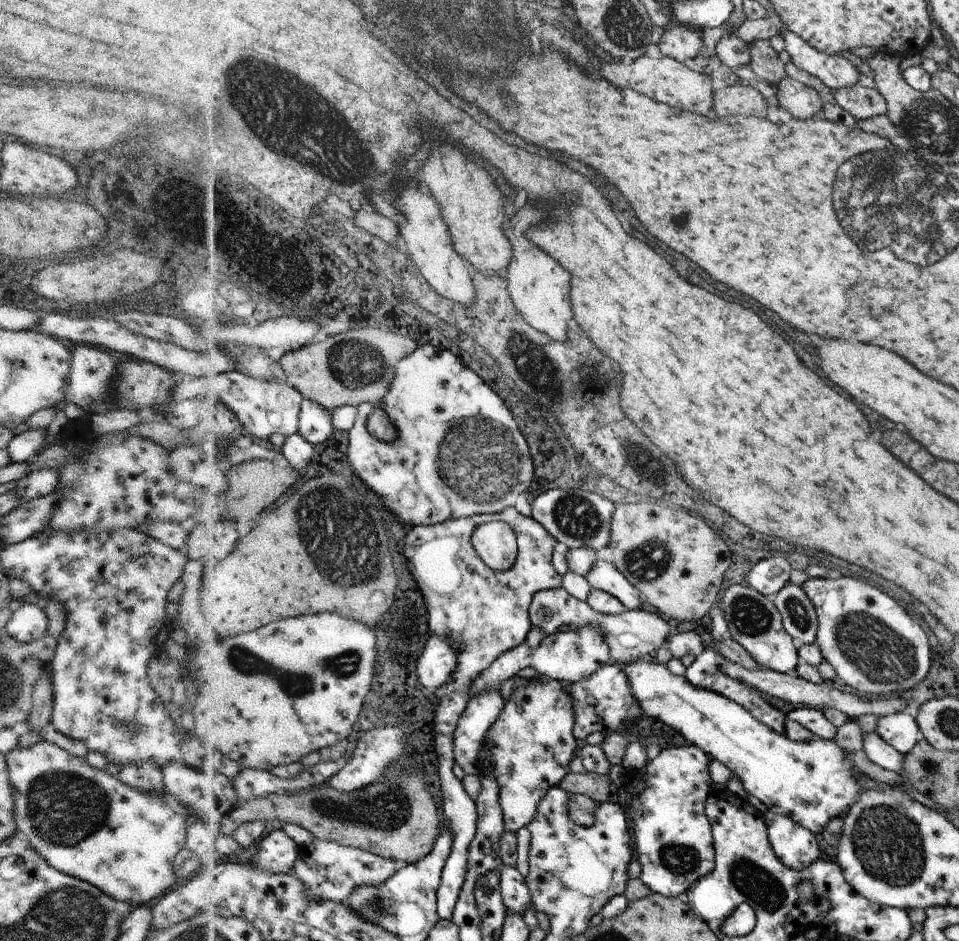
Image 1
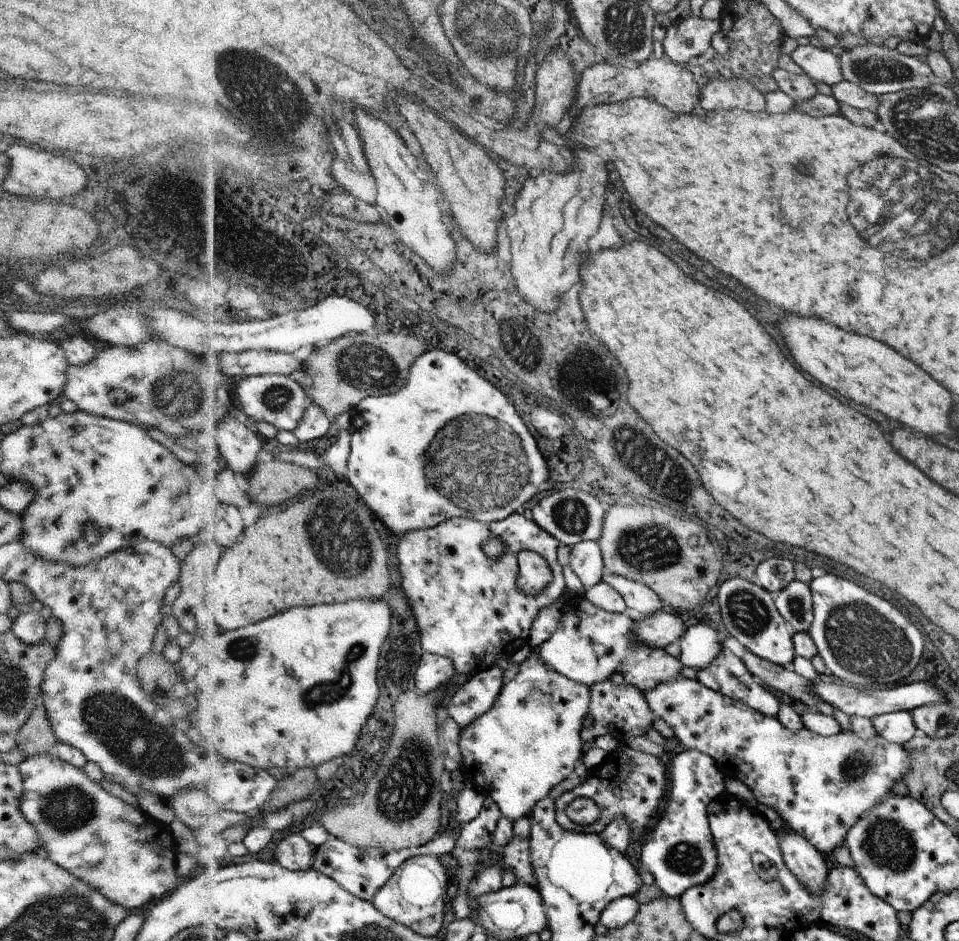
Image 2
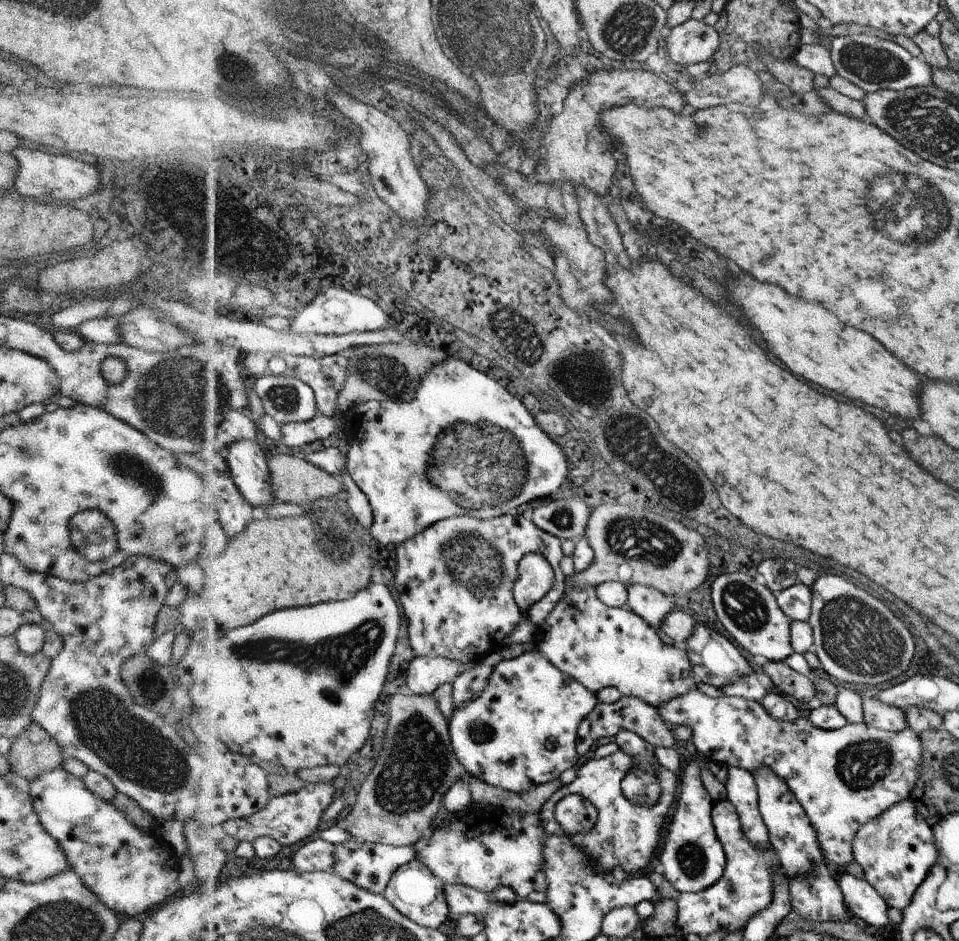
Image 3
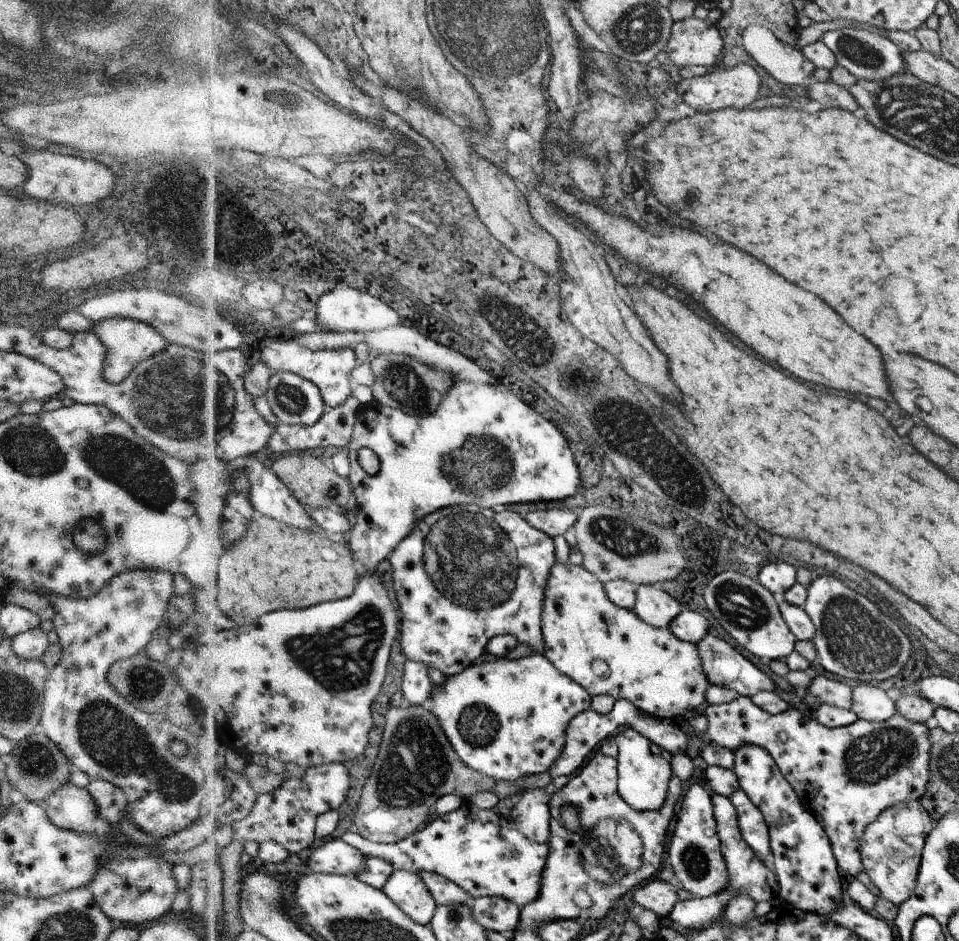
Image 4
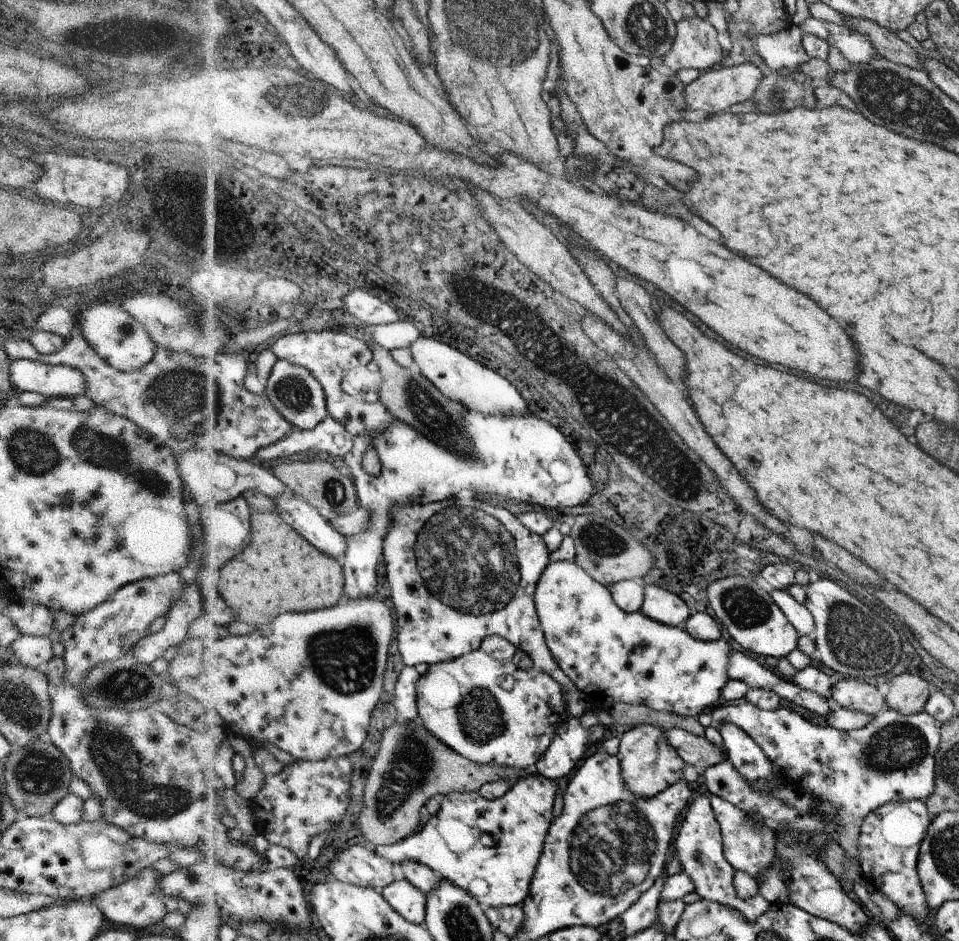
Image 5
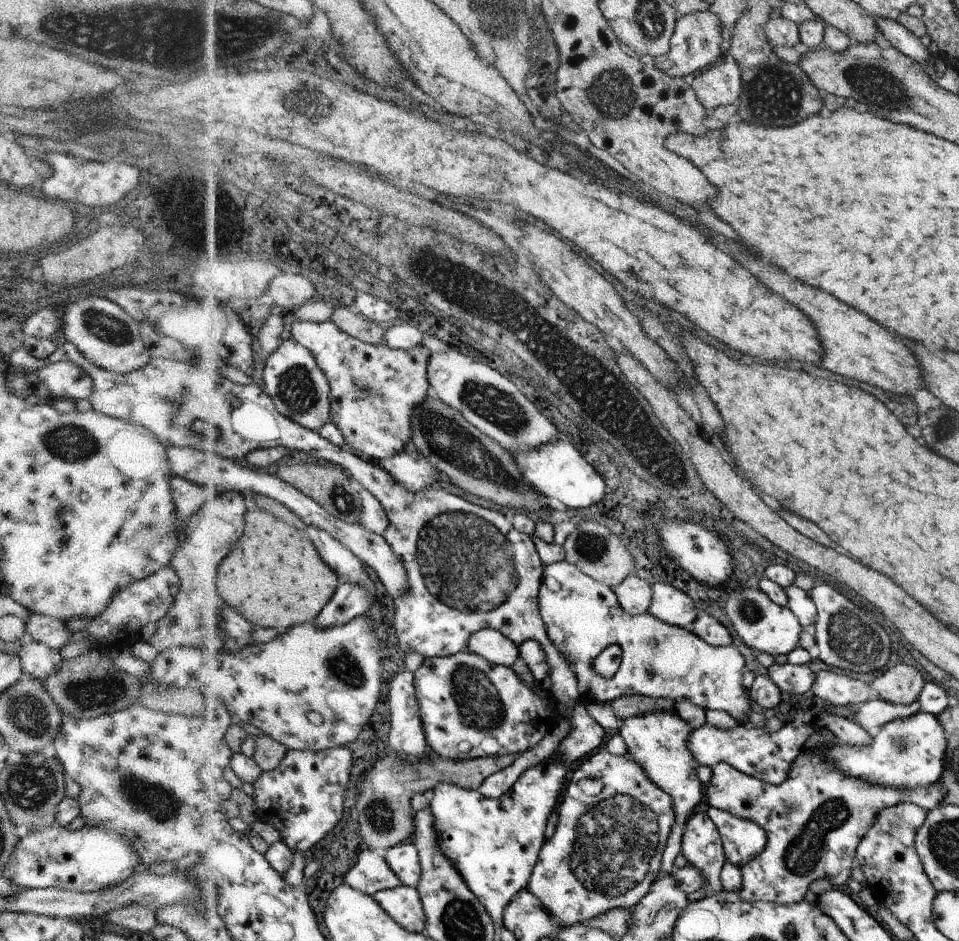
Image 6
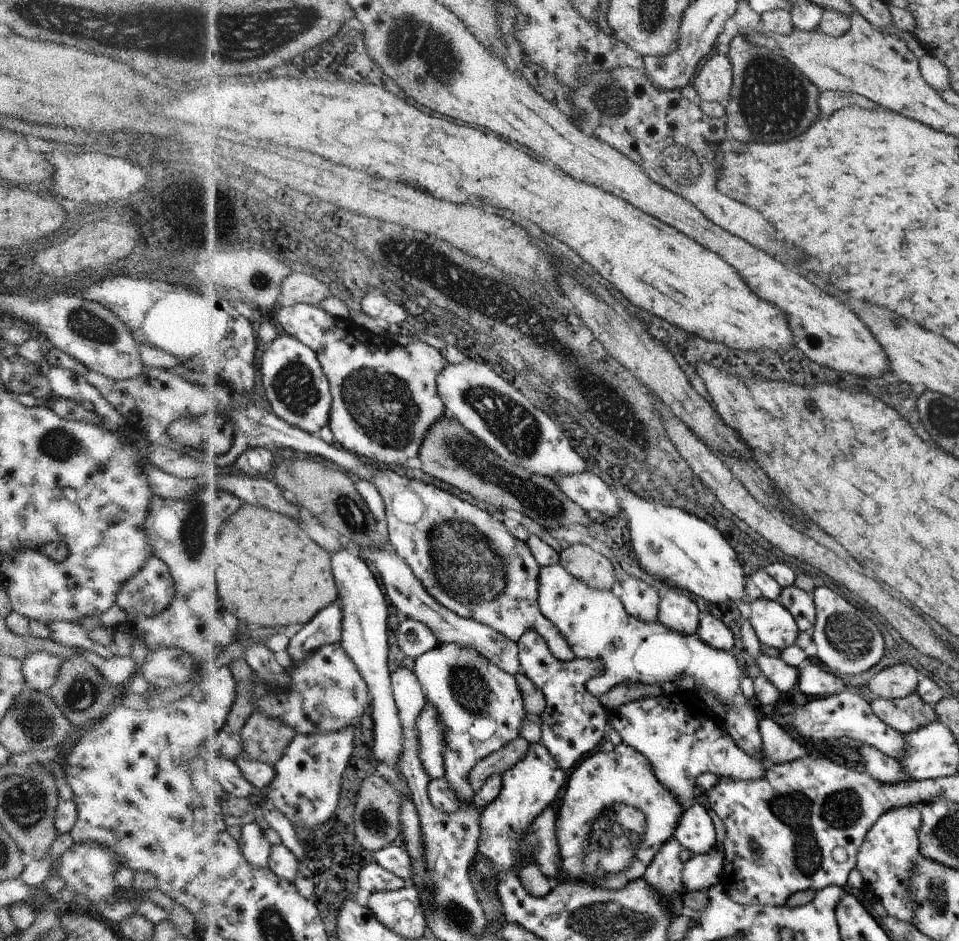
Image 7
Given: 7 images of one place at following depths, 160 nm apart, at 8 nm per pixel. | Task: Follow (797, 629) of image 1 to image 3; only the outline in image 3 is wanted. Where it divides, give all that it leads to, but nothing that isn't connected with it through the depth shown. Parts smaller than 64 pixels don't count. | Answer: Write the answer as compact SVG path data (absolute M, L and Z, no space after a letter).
M793 584L776 594L777 603L793 621L807 621L811 613L811 587L805 584Z

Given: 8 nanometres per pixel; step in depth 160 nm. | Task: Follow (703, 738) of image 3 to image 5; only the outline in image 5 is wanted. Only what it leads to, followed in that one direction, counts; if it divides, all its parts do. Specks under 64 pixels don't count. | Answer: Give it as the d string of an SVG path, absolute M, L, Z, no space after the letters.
M744 700L738 701L737 705L724 703L714 708L712 712L711 725L714 728L718 729L720 726L722 726L722 724L732 723L733 725L745 729L745 731L749 733L749 735L753 737L755 741L757 741L760 748L762 748L762 750L765 752L765 755L772 761L772 764L786 776L789 787L792 787L798 793L812 791L816 796L818 796L819 799L830 801L839 810L839 827L837 828L836 832L837 841L839 842L839 845L847 852L847 855L858 864L860 860L860 852L858 852L860 846L860 830L862 828L862 824L864 824L864 820L866 820L866 818L872 812L875 812L878 807L882 807L889 802L909 800L924 801L935 791L937 782L936 754L937 751L940 750L941 729L935 718L930 716L930 713L927 713L926 711L920 711L916 714L906 715L891 709L884 712L883 714L878 714L878 716L875 716L875 719L871 723L868 723L864 728L851 731L843 731L842 729L837 729L830 725L815 726L802 716L798 715L798 713L792 711L790 708L778 707L774 710L765 711Z

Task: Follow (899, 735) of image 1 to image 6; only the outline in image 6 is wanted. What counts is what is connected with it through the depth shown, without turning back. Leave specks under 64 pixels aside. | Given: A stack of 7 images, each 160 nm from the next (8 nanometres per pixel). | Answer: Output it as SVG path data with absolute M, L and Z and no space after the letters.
M822 670L815 674L815 679L810 690L816 700L822 700L830 705L847 706L847 704L860 705L870 698L871 686L856 678L851 678L850 674L842 675L831 672L830 670Z

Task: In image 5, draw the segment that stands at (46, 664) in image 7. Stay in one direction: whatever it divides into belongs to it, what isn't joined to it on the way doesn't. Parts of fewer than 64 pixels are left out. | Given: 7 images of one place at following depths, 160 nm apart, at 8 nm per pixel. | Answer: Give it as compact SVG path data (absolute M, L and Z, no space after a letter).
M21 634L10 647L16 661L33 669L44 666L55 657L48 637Z

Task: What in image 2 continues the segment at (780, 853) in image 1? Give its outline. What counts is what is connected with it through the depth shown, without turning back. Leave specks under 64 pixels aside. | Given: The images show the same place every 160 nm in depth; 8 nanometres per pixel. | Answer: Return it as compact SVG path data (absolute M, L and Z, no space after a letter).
M787 828L782 835L778 835L781 852L784 854L785 864L790 872L815 897L819 897L825 888L828 866L820 850L799 833Z

